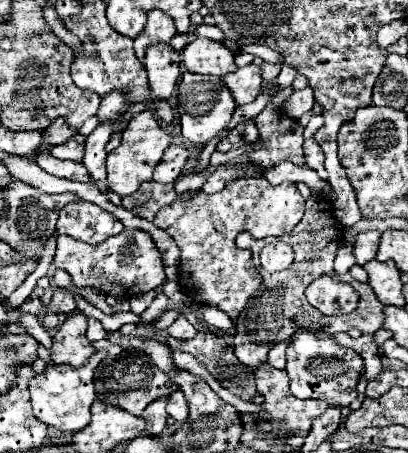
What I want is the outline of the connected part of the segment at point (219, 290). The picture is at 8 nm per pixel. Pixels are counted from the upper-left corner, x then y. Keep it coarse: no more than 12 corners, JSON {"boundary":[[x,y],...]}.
{"boundary":[[232,180],[178,196],[154,224],[180,248],[192,300],[236,326],[260,240],[304,216],[296,184]]}

